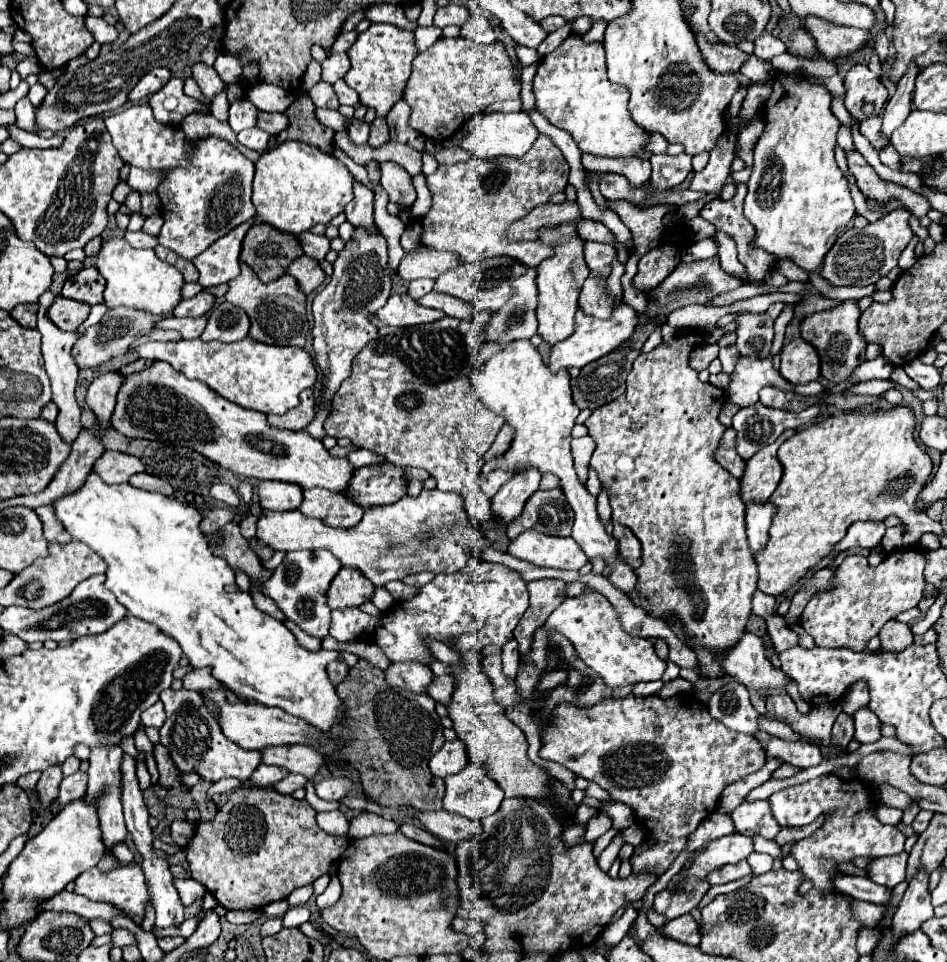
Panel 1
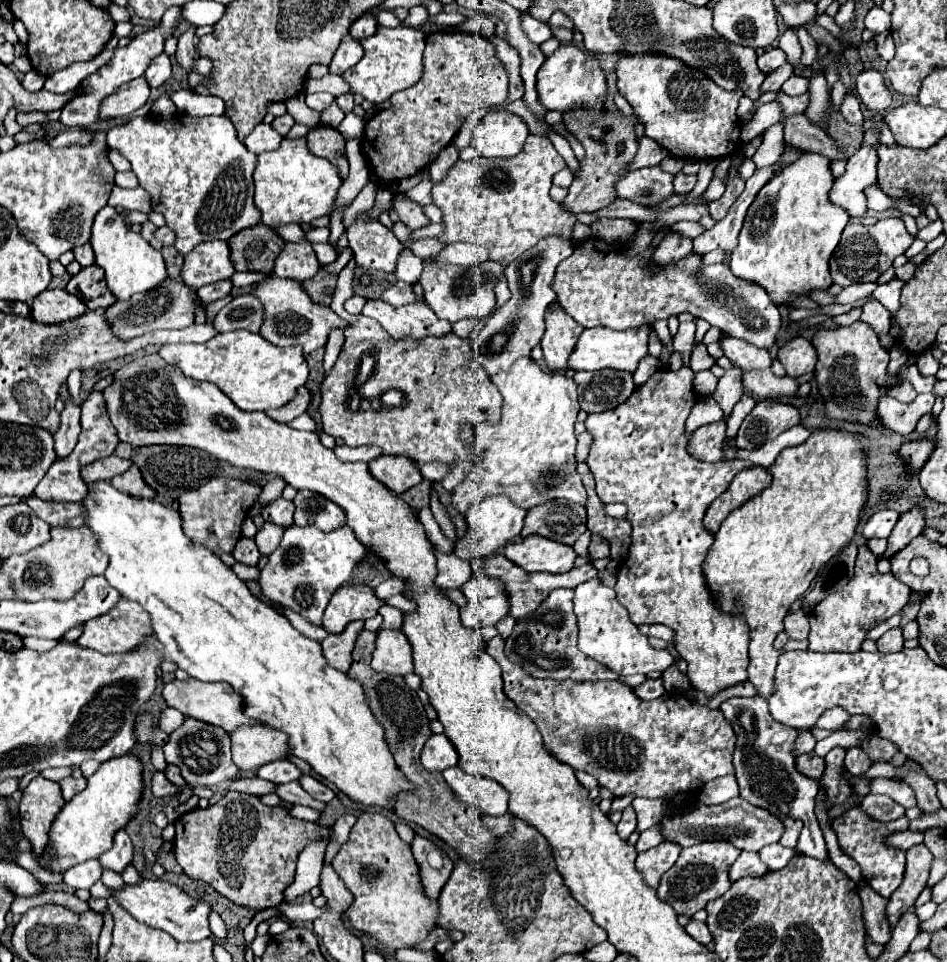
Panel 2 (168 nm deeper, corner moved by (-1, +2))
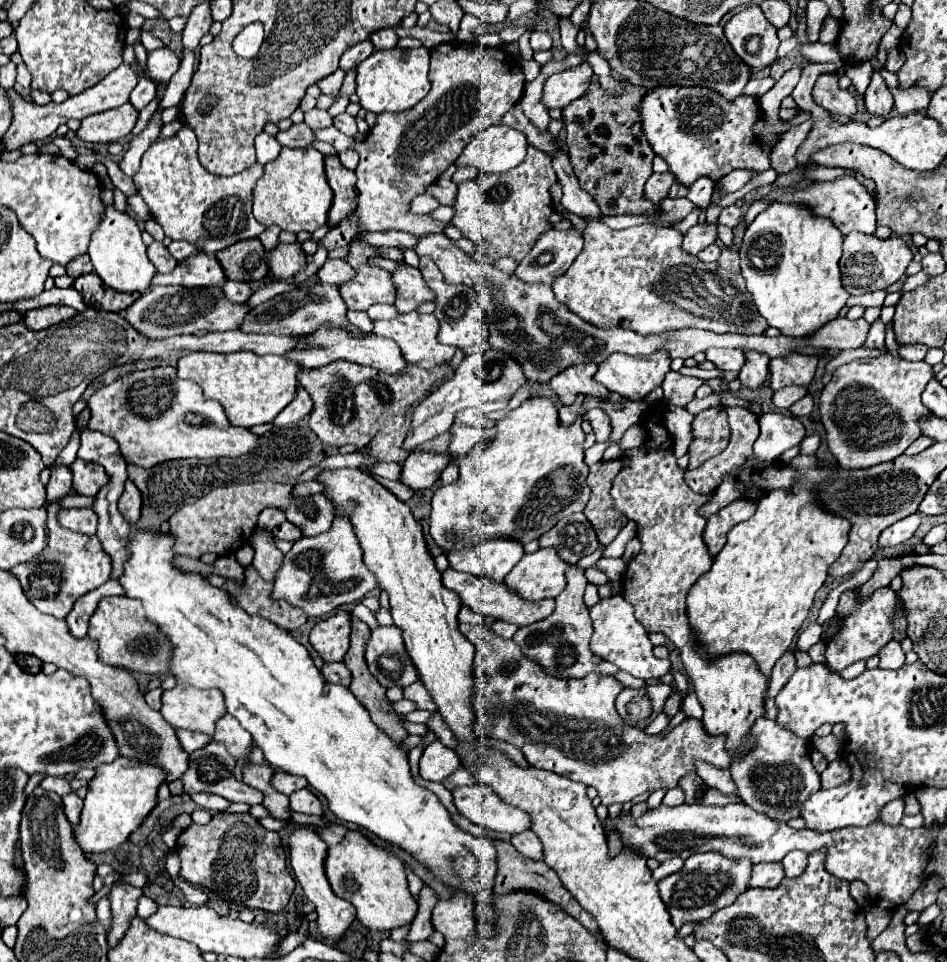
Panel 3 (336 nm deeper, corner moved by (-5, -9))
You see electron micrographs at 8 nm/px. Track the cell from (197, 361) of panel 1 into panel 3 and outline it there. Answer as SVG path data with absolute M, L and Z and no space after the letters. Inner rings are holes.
M251 351L239 353L189 353L179 359L179 379L193 379L207 399L215 399L223 405L231 425L253 427L273 423L273 419L295 399L299 365L279 355L255 355Z

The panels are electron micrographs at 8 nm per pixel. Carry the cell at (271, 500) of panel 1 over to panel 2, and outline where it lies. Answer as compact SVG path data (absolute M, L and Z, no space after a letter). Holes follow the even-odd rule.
M277 498L263 508L261 516L269 522L279 524L279 526L291 526L293 524L293 512L295 512L295 504L291 500Z

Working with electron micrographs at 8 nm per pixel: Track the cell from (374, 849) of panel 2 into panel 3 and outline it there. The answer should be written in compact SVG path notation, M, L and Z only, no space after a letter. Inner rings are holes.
M347 831L345 837L343 837L343 841L339 845L327 849L325 875L327 875L329 885L333 887L333 893L337 897L349 901L355 907L355 911L357 911L357 919L367 929L371 929L371 931L391 931L395 927L401 927L401 925L411 923L415 919L415 915L417 915L417 901L409 893L403 863L391 851L385 851L385 849L373 845L359 831Z

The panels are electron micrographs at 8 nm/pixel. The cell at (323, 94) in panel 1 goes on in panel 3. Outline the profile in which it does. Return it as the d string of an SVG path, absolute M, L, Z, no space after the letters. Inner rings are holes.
M311 109L305 113L305 123L311 129L323 129L323 127L331 127L333 125L333 117L327 111L321 109Z

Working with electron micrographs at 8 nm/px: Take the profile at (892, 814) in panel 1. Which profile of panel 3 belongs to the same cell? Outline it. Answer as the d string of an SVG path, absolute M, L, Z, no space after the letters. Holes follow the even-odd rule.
M895 799L881 811L881 821L887 823L887 825L899 825L899 821L903 817L903 811L905 811L905 801Z

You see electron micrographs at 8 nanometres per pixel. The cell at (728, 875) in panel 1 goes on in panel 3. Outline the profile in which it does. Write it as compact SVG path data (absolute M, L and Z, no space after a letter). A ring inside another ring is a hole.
M759 863L753 867L751 875L751 887L777 887L781 879L785 877L783 863Z

